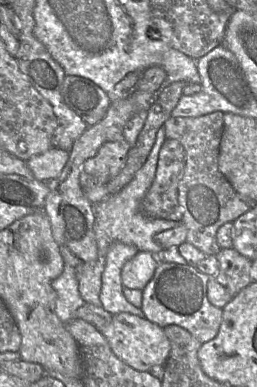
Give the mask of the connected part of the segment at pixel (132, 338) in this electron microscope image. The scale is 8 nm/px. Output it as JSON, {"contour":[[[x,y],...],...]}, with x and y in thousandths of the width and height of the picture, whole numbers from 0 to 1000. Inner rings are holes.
{"contour":[[[506,809],[440,814],[432,832],[389,850],[393,863],[416,876],[440,912],[537,959],[580,959],[611,943],[642,943],[661,912],[661,881],[638,850],[576,829],[564,819]]]}

